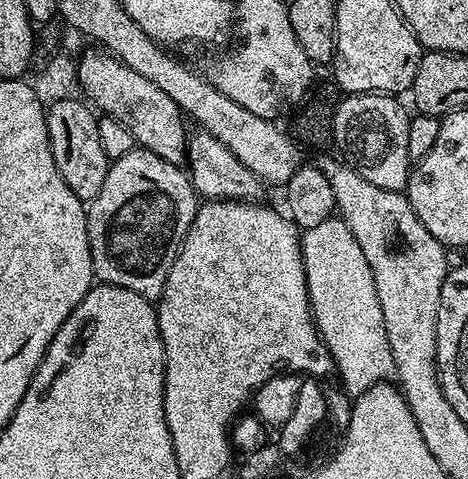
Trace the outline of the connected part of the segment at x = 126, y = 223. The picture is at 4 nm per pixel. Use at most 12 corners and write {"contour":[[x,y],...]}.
{"contour":[[142,149],[87,207],[99,283],[163,293],[200,200]]}

